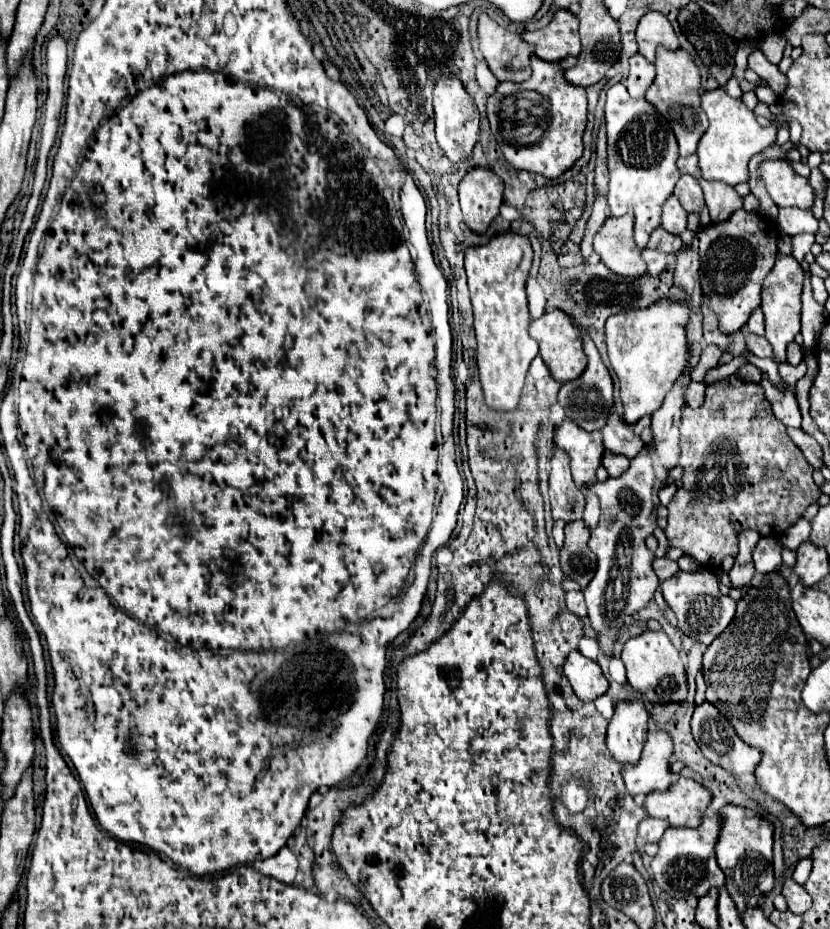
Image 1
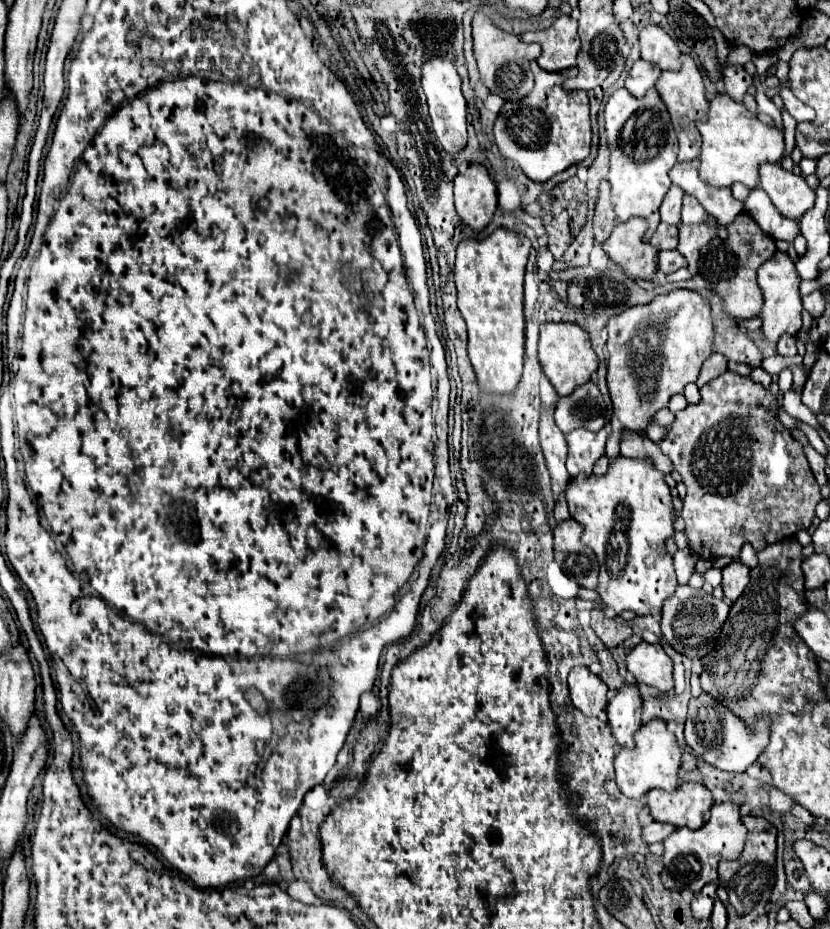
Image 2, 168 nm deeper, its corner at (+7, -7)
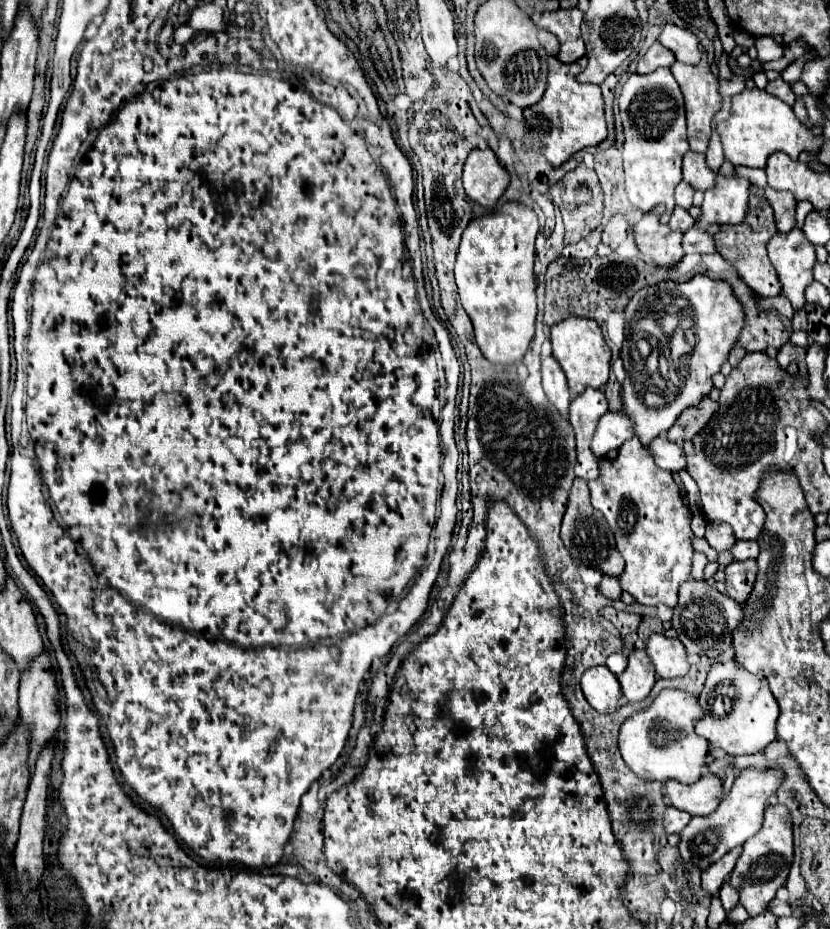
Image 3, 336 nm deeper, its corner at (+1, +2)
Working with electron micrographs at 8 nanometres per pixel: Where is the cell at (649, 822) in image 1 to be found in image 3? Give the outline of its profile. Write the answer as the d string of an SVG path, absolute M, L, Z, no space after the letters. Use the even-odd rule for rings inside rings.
M669 807L665 811L665 829L667 829L667 833L681 833L689 821L691 821L691 815L687 811L679 811L675 807Z

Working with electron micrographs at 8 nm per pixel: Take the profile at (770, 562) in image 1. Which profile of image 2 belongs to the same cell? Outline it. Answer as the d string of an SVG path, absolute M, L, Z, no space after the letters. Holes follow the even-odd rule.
M745 544L745 546L743 546L739 558L741 558L741 562L743 562L745 566L749 566L749 568L755 568L755 566L757 566L757 552L753 550L751 544Z

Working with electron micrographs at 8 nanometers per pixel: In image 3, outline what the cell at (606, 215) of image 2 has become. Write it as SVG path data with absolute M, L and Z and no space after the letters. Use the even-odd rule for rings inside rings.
M615 215L615 217L605 225L601 243L603 243L603 245L609 245L611 249L617 249L617 247L625 241L627 235L629 235L629 225L627 225L627 221L625 221L621 215Z

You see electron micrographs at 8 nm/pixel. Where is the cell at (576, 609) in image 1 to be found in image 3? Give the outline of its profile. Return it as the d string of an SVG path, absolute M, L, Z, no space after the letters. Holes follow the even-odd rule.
M605 575L603 581L599 583L599 591L601 591L605 597L609 597L609 599L621 599L623 587L621 587L621 583L619 583L617 577L609 577L609 575Z

